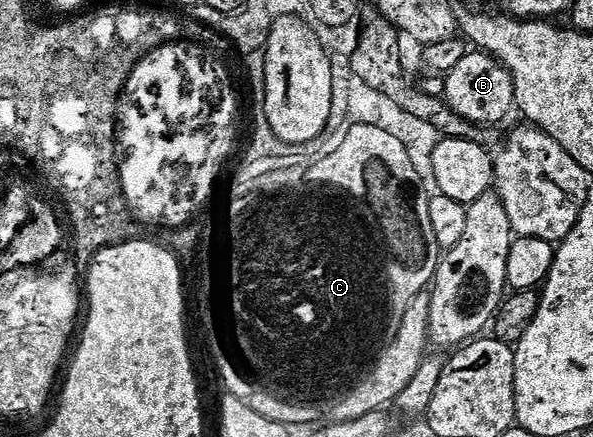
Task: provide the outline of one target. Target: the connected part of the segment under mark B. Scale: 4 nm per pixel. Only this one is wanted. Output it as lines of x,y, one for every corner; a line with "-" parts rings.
468,51
463,59
446,74
442,96
449,107
473,124
495,127
515,109
515,88
507,68
489,53

